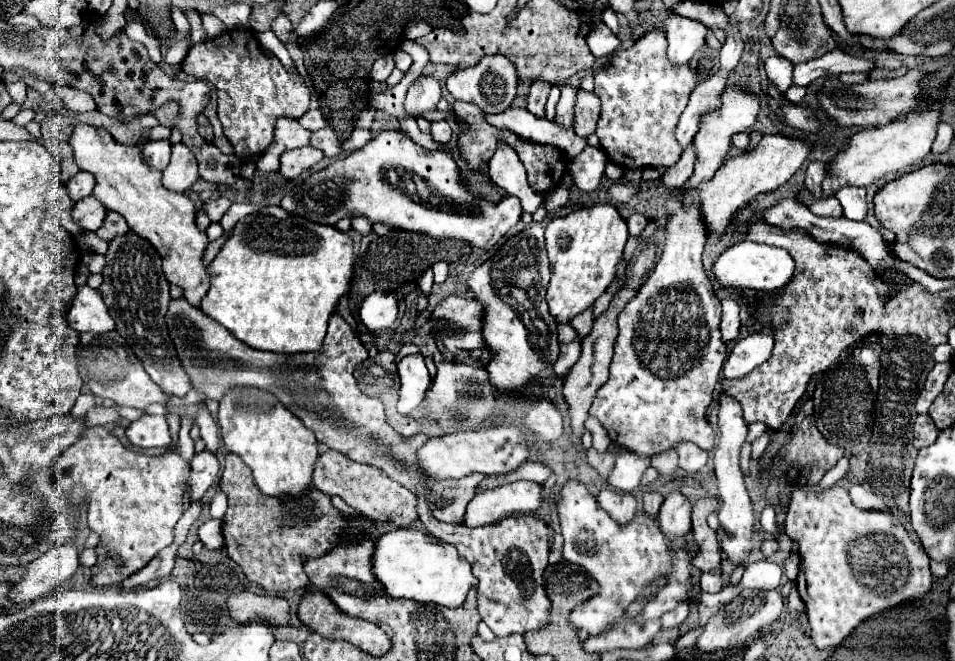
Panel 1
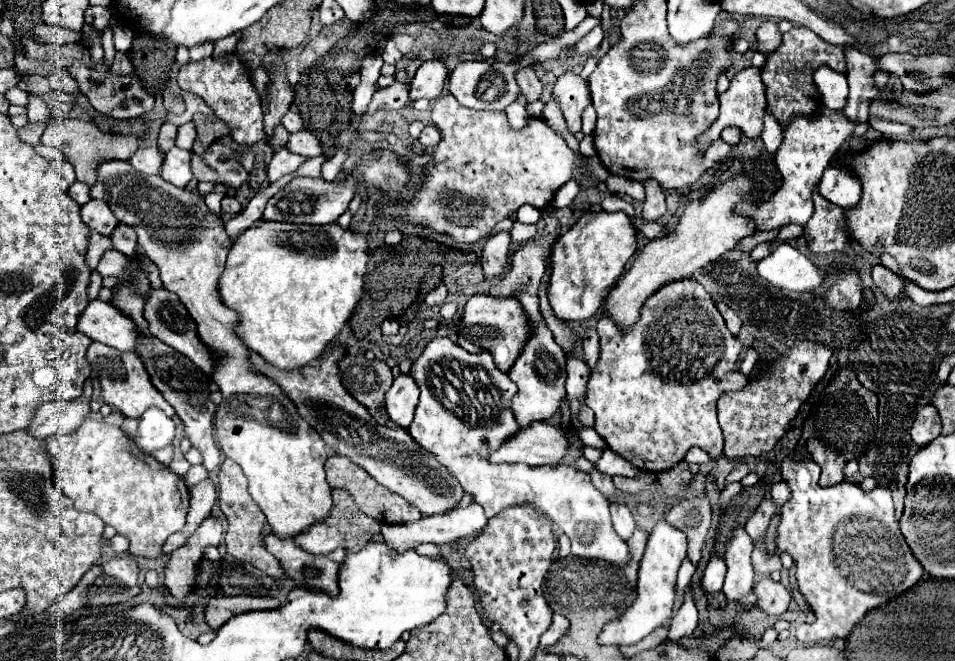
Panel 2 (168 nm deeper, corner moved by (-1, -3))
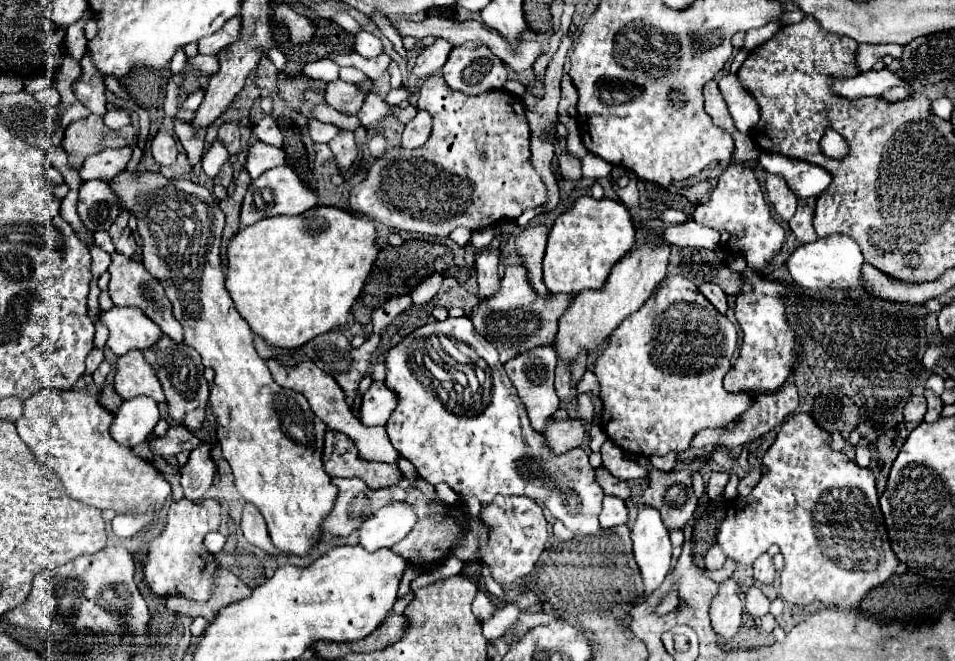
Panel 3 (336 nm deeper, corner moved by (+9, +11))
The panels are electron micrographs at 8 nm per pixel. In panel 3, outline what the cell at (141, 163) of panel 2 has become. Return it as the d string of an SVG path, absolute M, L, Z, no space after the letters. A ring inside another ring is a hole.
M130 147L122 149L104 149L102 153L90 155L84 159L84 165L80 165L80 177L84 181L88 179L106 179L112 181L120 171L126 169L126 163L132 157Z

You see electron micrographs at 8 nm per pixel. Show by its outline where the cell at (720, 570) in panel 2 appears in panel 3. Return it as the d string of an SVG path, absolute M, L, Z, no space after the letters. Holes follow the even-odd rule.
M712 545L708 555L704 557L706 569L720 569L724 565L724 561L726 561L726 555L724 555L724 551L718 545Z

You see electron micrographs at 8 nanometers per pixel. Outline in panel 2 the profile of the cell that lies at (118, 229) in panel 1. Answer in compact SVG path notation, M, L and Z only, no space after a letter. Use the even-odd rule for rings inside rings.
M118 223L116 225L116 231L110 235L112 239L112 245L116 251L124 253L126 257L134 257L136 255L136 233L132 227L124 225L124 223Z

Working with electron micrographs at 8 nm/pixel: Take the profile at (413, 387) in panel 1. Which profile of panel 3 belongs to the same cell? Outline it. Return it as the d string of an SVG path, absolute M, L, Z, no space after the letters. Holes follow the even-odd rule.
M384 381L372 383L370 389L366 391L366 395L362 397L362 405L358 411L358 419L362 421L362 425L366 427L374 427L374 425L386 425L390 413L394 411L396 397L394 393L386 387Z

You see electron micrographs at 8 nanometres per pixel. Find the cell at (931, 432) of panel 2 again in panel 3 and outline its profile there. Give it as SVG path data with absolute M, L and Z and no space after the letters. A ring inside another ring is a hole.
M914 395L904 407L904 419L906 421L916 421L920 423L926 413L926 397L924 395Z

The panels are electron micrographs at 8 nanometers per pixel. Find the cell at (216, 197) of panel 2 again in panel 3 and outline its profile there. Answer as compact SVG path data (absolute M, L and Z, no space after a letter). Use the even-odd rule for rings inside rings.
M216 139L216 141L212 143L212 147L208 149L208 153L202 157L202 167L204 167L206 175L214 179L214 177L218 175L220 167L222 167L226 161L228 161L228 151L226 151L226 147L222 145L222 141Z

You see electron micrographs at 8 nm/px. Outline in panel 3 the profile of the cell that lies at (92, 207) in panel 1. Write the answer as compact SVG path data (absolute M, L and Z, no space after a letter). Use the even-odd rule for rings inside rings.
M92 179L82 183L78 197L78 215L90 233L108 231L118 213L120 201L106 181Z

